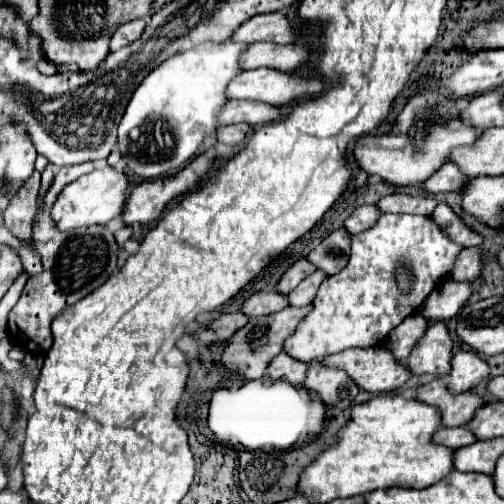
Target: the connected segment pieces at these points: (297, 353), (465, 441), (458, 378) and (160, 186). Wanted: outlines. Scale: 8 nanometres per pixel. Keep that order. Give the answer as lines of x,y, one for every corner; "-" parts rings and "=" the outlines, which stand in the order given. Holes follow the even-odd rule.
382,214
374,228
352,236
352,256
346,268
322,282
314,298
314,310
284,342
284,350
296,360
312,362
314,358
324,358
346,348
382,344
406,316
422,306
440,278
454,270
462,250
464,248
450,240
432,216
-
398,268
408,268
412,274
408,292
402,292
398,286
=
454,426
454,428
440,428
434,436
434,440
438,444
444,444
448,448
462,448
462,446
468,446
468,444
474,444
476,442
476,436
466,428
466,426
=
460,350
452,358
452,372
448,378
448,388
452,392
466,392
490,378
490,364
476,352
=
208,150
206,154
194,158
194,160
192,160
186,168
182,168
176,176
170,176
170,178
156,178
156,180
144,180
142,184
134,186
132,192
130,192
130,196
128,196
128,200
126,200
126,204
124,204
122,222
124,222
126,226
134,226
134,224
144,226
144,224
154,222
154,220
162,214
164,206
166,206
172,198
176,198
176,196
180,196
180,194
192,190
192,188
200,182
200,178
206,176
206,172
208,172
208,168
210,168
214,156
216,156
216,152
214,152
214,150

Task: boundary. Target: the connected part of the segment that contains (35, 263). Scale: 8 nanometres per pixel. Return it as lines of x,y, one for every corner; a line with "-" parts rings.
26,248
26,250
22,250
20,258
22,258
24,270
26,270
28,274
38,274
38,272
42,272
42,264
40,264
40,258
38,258
38,254
36,254
32,248

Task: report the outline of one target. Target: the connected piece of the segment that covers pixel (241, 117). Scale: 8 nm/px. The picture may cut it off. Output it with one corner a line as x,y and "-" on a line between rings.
228,100
222,106
222,112
218,112
218,128
240,124
240,122
256,126
256,124
266,124
278,118
280,118
278,108
272,108
270,104
250,102
250,100

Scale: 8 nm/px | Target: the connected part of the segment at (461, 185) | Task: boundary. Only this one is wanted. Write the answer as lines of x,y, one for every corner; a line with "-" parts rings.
448,162
434,176
430,176
426,182
422,182
422,186
428,192
450,192
450,190
460,192
466,188
468,180
470,178
466,174
462,174
454,162

